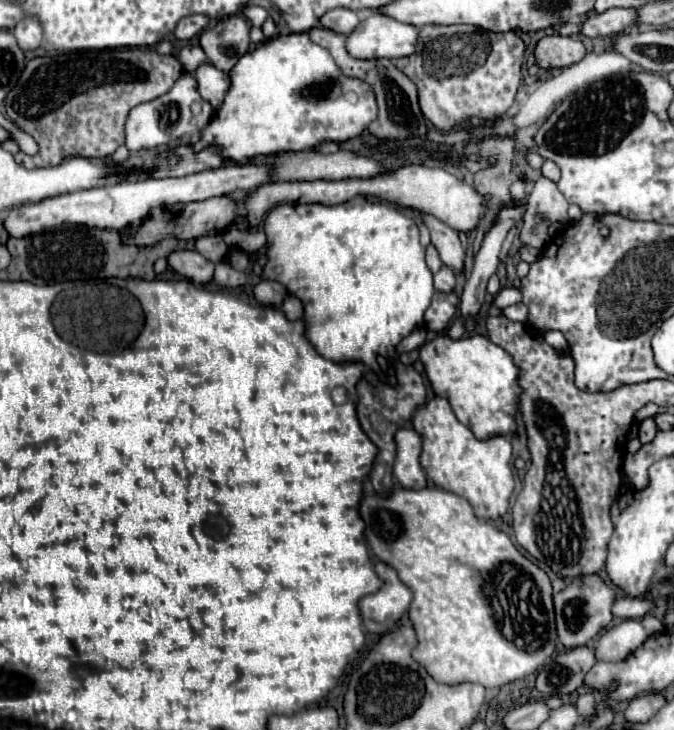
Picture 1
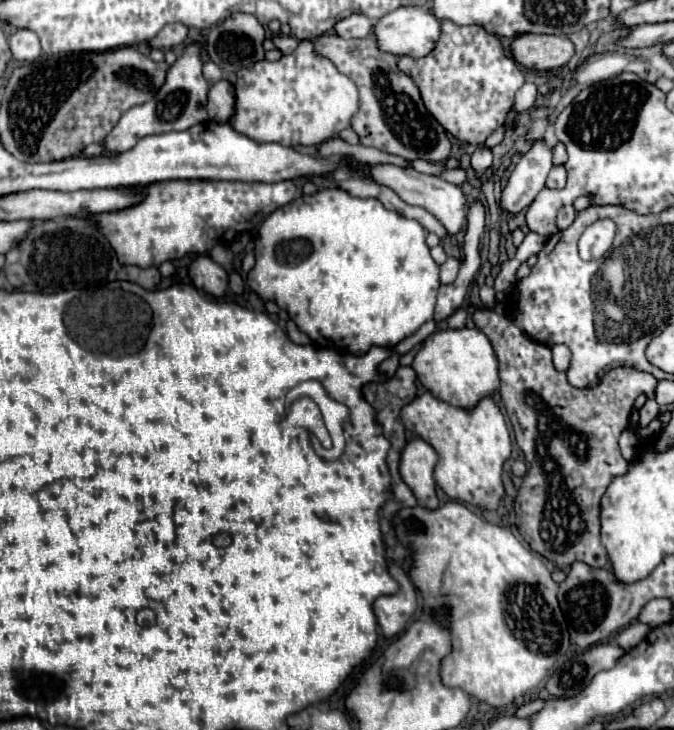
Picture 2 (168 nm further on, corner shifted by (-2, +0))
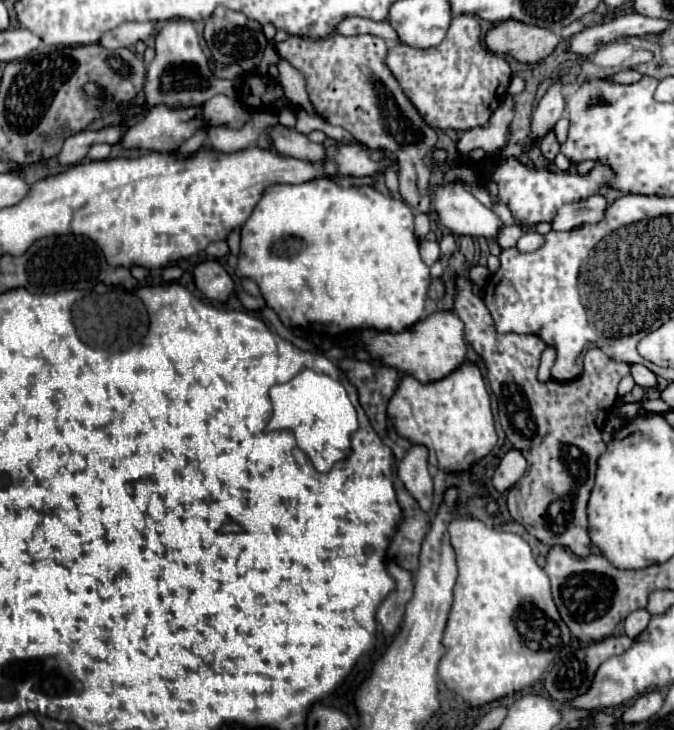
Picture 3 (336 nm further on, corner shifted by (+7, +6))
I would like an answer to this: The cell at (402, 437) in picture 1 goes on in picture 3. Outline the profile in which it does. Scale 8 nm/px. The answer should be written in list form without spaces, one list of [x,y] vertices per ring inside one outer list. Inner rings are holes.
[[[414,444],[398,462],[398,478],[406,490],[416,498],[420,508],[428,512],[432,508],[432,478],[428,472],[428,450]]]

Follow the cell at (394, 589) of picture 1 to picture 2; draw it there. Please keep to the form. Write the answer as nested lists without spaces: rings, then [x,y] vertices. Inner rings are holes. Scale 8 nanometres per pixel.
[[[391,564],[389,574],[399,582],[401,588],[393,596],[381,596],[375,600],[375,616],[377,616],[377,622],[383,630],[383,634],[387,638],[393,638],[407,626],[411,614],[415,612],[417,592],[415,592],[411,578],[407,576],[407,572],[401,566]]]

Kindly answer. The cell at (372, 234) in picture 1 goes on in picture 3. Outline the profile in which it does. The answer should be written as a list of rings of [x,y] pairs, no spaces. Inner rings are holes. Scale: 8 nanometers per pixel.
[[[316,178],[304,184],[282,184],[282,186],[270,186],[262,200],[256,204],[252,216],[242,226],[242,244],[238,254],[238,278],[252,278],[262,296],[264,302],[274,308],[274,312],[280,316],[282,324],[286,328],[306,328],[310,326],[310,333],[325,334],[327,336],[339,336],[345,331],[355,330],[380,330],[380,332],[400,332],[408,326],[414,326],[422,314],[424,314],[424,302],[426,302],[426,290],[430,284],[430,268],[422,262],[418,252],[418,238],[414,234],[414,214],[410,206],[402,200],[392,198],[390,194],[382,194],[378,188],[362,186],[362,188],[342,188],[330,178]]]

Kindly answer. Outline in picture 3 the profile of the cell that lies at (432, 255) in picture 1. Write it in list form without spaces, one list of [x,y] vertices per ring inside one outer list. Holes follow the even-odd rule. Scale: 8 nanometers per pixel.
[[[422,240],[420,242],[420,254],[422,254],[422,260],[432,266],[438,256],[440,256],[440,248],[438,248],[438,242],[428,242],[428,240]]]

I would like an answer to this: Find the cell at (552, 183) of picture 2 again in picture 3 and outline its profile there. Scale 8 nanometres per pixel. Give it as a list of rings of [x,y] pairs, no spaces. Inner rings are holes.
[[[548,132],[548,134],[542,138],[542,142],[540,142],[540,150],[542,150],[542,154],[544,154],[544,158],[546,158],[548,164],[554,164],[554,158],[556,158],[556,154],[558,154],[558,148],[560,148],[560,144],[556,142],[554,132]]]

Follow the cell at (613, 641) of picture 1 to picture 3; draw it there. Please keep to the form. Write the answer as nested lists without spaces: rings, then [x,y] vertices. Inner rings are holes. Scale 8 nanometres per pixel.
[[[636,610],[636,612],[632,612],[632,614],[624,620],[624,634],[634,640],[634,638],[648,626],[650,618],[652,618],[652,616],[650,616],[646,610]]]

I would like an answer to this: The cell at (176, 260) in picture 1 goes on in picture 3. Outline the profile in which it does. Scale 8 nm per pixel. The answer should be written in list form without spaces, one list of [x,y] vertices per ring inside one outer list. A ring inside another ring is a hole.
[[[206,260],[200,262],[194,268],[194,284],[196,288],[208,296],[210,300],[228,300],[228,296],[234,294],[236,284],[232,282],[232,278],[228,276],[228,272],[216,262],[216,260]]]

